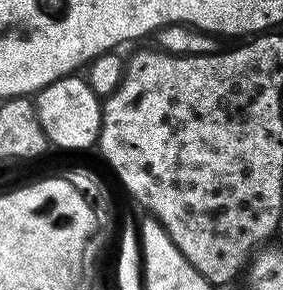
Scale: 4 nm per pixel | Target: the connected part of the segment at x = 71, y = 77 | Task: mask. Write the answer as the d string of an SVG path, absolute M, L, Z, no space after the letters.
M72 73L53 81L37 92L33 102L37 109L37 119L45 137L52 148L60 147L63 151L87 151L96 146L101 133L103 105L100 96L93 93L86 78Z

